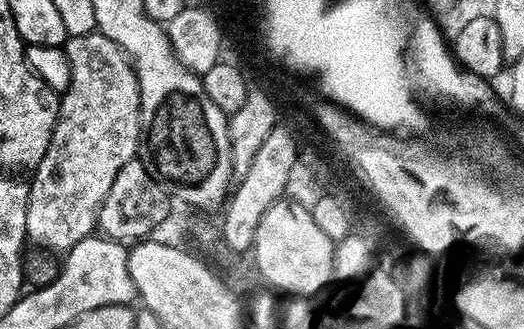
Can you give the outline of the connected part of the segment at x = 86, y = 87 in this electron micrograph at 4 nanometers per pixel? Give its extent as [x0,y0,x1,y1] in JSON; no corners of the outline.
[26,31,140,255]

